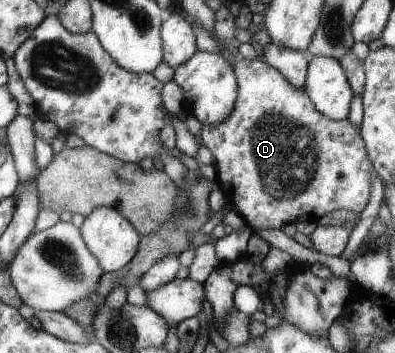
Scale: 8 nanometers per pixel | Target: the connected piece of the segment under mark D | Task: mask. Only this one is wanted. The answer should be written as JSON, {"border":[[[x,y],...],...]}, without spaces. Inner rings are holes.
{"border":[[[256,57],[253,59],[240,58],[233,66],[233,73],[236,75],[237,91],[236,101],[233,104],[232,112],[229,117],[217,125],[200,125],[199,135],[197,139],[202,148],[210,151],[213,157],[215,169],[215,180],[220,184],[220,190],[224,196],[231,201],[232,209],[238,213],[242,221],[253,232],[261,231],[261,229],[280,229],[285,224],[296,224],[300,221],[316,221],[327,211],[335,211],[335,209],[350,210],[359,214],[365,203],[367,203],[367,193],[369,193],[369,173],[373,171],[373,165],[369,163],[371,159],[367,159],[368,150],[365,149],[364,139],[359,137],[357,129],[349,123],[349,119],[330,120],[321,114],[313,105],[308,94],[305,93],[304,87],[295,89],[284,75],[270,66],[263,60],[258,60]]]}

